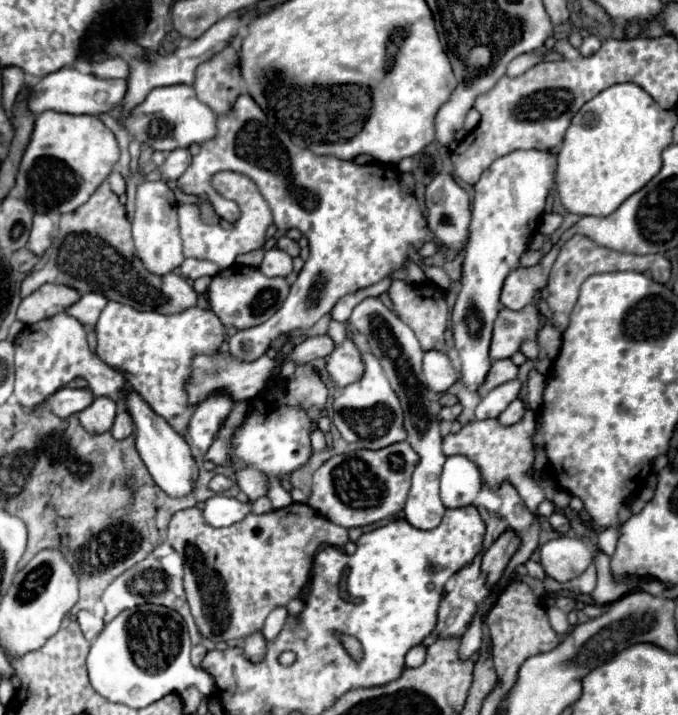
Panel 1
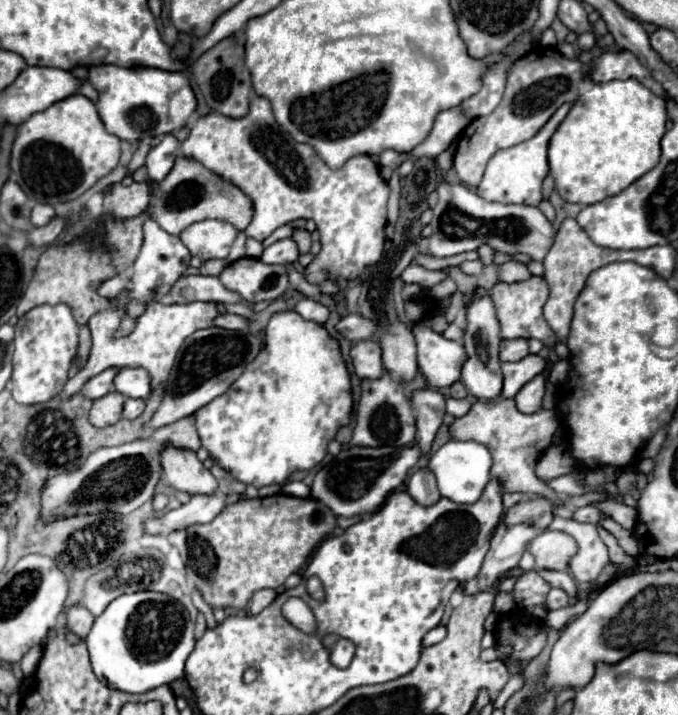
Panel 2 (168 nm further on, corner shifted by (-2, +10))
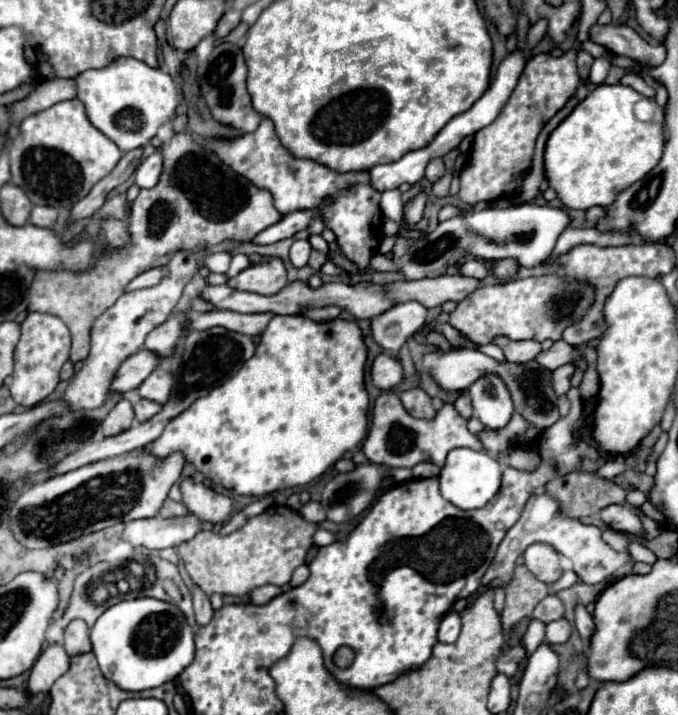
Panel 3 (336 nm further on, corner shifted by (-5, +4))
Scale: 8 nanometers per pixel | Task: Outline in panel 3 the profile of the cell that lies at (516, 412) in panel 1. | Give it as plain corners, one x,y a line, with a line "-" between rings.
564,364
552,372
552,388
558,396
566,394
570,388
570,376
574,372
574,364

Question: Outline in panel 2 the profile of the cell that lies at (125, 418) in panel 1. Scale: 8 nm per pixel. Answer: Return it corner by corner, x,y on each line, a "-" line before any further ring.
127,398
125,400
125,406
123,406
123,418
127,420
135,420
137,416
141,416
145,410
145,400
133,400
133,398

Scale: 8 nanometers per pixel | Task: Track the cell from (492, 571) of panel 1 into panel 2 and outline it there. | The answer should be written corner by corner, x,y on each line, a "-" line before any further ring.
539,496
535,500
527,500
527,502
515,504
511,510
507,510
503,522
513,526
513,524
519,524
519,522
531,520
535,526
545,530
553,520
553,512
555,512
555,504
549,498

